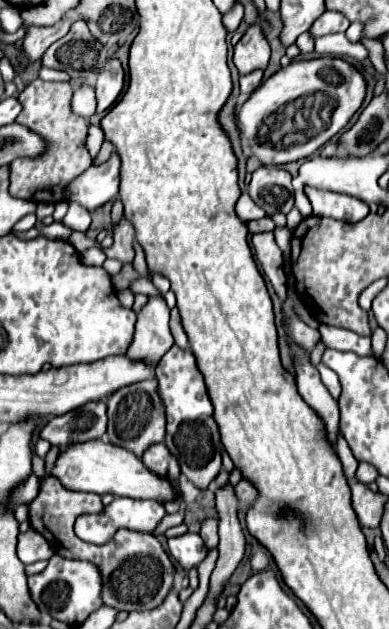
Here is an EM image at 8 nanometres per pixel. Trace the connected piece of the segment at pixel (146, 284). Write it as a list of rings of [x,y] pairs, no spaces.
[[[133,281],[131,285],[129,285],[129,289],[133,291],[133,293],[145,293],[145,295],[159,295],[159,291],[153,287],[153,283],[151,281]]]

